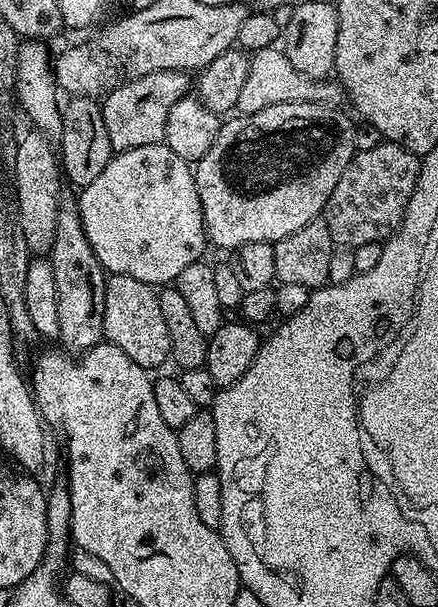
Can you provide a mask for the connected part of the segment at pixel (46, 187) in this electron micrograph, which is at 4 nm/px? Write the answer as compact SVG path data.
M31 133L26 136L24 134L17 144L17 202L26 244L33 255L44 256L51 251L54 244L54 228L58 224L62 194L62 166L58 161L57 147L43 134Z

